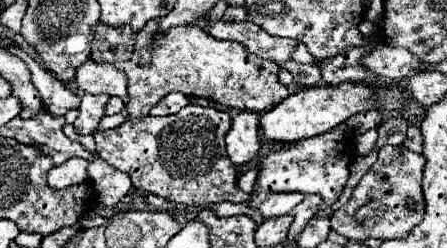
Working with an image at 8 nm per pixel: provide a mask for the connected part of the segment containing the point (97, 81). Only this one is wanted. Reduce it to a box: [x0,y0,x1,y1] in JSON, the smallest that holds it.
[77,61,129,103]

